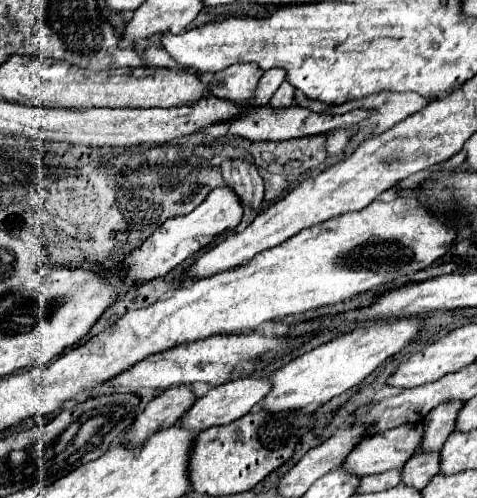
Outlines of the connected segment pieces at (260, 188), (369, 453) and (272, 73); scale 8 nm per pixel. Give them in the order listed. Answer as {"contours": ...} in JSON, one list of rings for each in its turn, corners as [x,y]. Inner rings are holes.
{"contours":[[[[226,161],[222,163],[222,175],[244,207],[254,209],[256,213],[264,209],[264,183],[254,165],[246,161]]],[[[414,423],[414,425],[402,425],[378,435],[372,435],[370,439],[362,439],[350,453],[348,457],[342,461],[342,469],[348,471],[350,475],[374,475],[374,473],[384,473],[390,469],[400,469],[402,463],[406,463],[406,459],[410,459],[418,449],[420,449],[420,437],[422,437],[422,423]]],[[[274,67],[274,69],[264,71],[260,85],[258,85],[258,95],[260,95],[258,103],[268,103],[284,79],[286,79],[286,71],[282,67]]]]}

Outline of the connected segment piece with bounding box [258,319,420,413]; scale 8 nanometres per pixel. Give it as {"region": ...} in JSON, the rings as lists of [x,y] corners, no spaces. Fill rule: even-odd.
{"region":[[[398,319],[390,323],[370,323],[364,327],[356,327],[354,331],[342,333],[332,341],[276,369],[268,377],[270,391],[262,397],[258,407],[268,413],[280,413],[324,405],[332,397],[342,395],[344,391],[360,385],[390,355],[400,353],[414,339],[418,329],[420,329],[418,319]]]}

